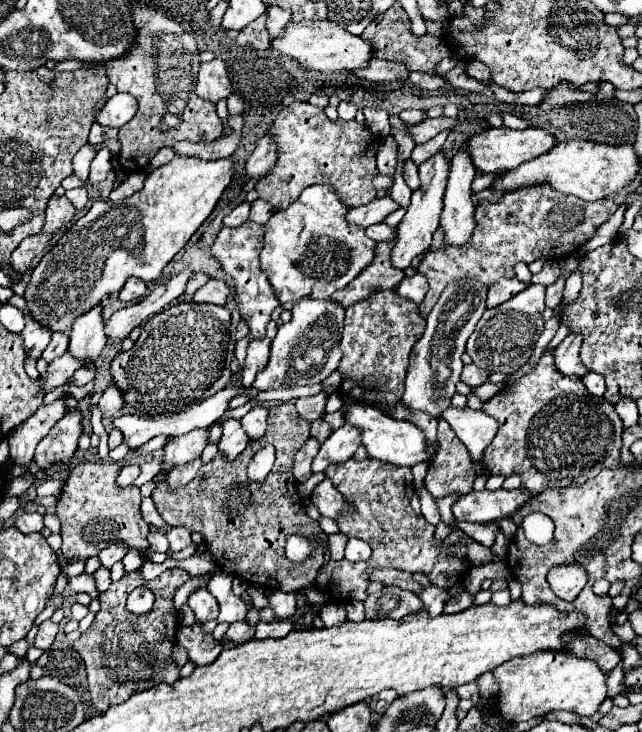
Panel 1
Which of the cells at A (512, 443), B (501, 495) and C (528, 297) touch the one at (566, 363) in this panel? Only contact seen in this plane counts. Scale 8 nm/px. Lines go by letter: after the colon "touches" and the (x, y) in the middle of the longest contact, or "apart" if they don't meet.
A: touches (560, 371)
B: apart
C: apart

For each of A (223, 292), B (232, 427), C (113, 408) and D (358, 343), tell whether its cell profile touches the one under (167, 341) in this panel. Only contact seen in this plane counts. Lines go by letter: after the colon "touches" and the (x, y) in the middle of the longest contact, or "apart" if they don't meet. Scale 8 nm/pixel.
A: touches (208, 303)
B: apart
C: touches (121, 390)
D: apart

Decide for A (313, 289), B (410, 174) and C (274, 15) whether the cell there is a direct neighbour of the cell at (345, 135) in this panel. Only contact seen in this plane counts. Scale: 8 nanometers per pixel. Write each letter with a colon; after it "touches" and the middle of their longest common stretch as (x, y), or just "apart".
A: touches (312, 185)
B: apart
C: apart

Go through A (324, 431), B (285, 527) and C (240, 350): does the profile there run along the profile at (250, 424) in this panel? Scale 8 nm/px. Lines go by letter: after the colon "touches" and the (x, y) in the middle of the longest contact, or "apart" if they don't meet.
A: apart
B: touches (266, 426)
C: apart

